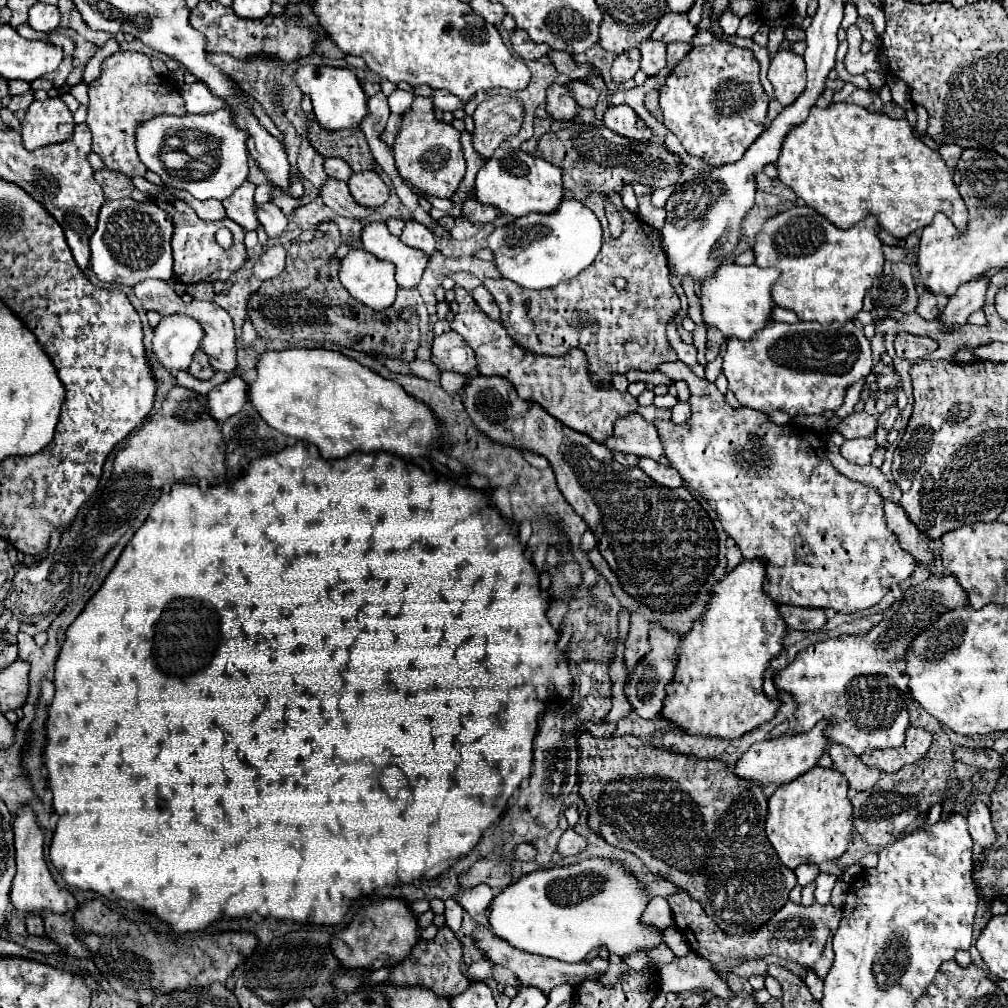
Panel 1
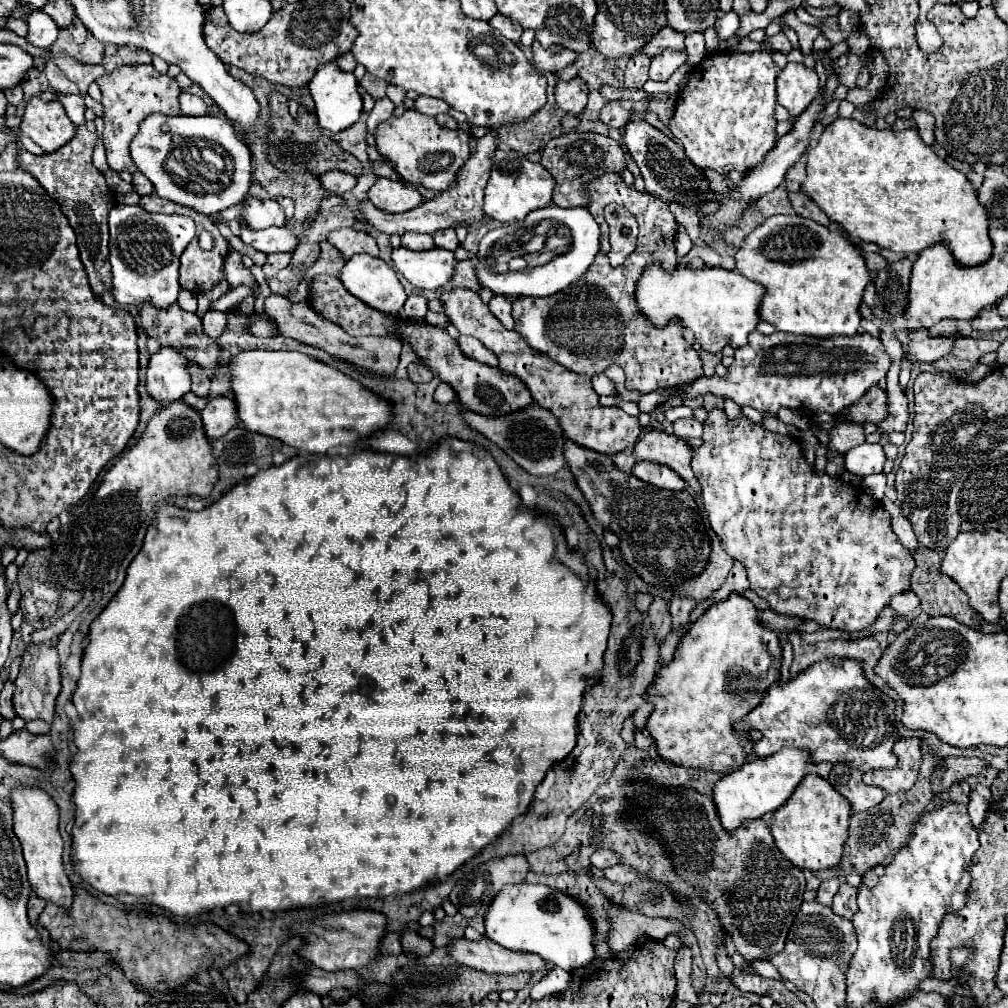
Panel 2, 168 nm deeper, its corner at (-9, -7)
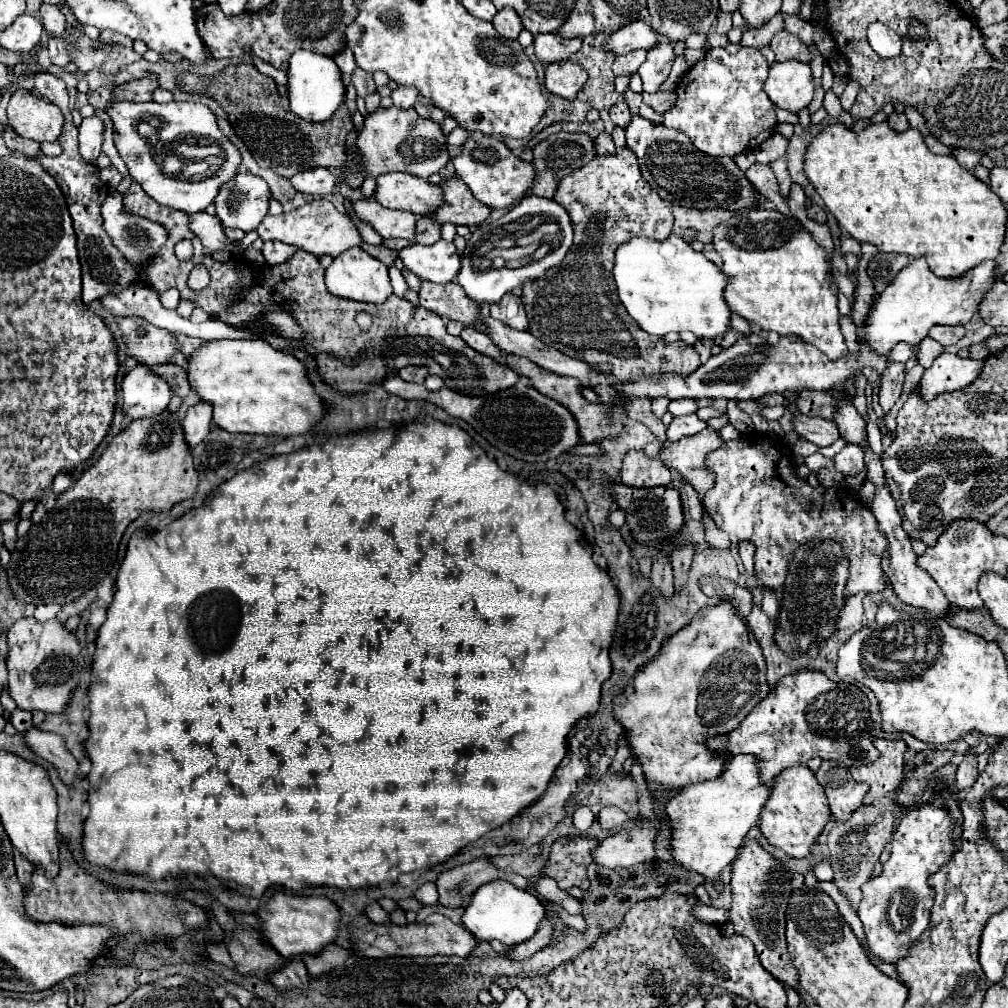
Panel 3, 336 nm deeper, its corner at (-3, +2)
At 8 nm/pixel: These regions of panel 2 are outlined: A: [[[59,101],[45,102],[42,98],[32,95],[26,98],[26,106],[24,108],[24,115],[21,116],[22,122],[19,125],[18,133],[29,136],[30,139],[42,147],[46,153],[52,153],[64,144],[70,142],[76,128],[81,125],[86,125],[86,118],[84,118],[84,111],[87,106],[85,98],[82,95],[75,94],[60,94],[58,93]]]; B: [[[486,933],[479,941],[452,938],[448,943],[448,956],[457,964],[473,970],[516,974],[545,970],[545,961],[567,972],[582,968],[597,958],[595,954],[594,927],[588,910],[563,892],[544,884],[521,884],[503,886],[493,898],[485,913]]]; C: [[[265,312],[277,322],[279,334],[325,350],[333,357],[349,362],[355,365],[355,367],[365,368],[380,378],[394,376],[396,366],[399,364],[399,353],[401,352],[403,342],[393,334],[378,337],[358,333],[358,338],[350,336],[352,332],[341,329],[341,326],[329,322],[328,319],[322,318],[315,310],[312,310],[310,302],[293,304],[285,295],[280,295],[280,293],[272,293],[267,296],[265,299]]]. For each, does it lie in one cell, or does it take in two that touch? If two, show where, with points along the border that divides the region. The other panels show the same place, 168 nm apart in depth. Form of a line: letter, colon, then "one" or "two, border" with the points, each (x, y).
A: two, border (59, 101), (67, 116), (77, 126)
B: two, border (485, 934), (508, 949), (537, 953), (544, 961)
C: one

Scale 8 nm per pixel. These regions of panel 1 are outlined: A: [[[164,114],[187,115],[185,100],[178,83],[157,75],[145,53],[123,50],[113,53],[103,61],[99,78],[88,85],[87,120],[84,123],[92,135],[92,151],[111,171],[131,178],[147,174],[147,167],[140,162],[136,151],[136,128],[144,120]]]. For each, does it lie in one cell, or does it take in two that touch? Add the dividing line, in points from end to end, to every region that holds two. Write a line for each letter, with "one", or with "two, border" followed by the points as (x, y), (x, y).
A: one

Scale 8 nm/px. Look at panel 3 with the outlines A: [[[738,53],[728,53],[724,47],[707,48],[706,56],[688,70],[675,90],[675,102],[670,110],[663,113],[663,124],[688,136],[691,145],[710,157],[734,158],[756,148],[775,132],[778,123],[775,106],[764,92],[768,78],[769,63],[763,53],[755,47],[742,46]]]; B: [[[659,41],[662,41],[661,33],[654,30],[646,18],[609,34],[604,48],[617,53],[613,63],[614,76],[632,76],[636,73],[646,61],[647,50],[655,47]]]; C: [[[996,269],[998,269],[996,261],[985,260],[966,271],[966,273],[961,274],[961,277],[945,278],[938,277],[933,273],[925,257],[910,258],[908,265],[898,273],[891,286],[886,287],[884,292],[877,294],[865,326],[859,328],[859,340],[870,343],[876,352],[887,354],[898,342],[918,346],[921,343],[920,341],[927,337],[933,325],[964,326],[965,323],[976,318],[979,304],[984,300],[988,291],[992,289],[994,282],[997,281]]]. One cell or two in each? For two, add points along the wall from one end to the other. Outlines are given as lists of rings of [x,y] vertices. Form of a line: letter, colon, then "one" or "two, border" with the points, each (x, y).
A: one
B: two, border (646, 50), (636, 48), (617, 54)
C: one

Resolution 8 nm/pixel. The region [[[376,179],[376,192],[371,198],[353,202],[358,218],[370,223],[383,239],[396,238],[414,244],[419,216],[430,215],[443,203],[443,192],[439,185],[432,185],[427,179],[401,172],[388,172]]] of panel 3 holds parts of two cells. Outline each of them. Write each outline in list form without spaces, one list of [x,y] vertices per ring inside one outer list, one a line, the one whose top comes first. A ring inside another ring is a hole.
[[[388,172],[376,179],[376,192],[373,199],[382,207],[414,213],[416,216],[430,215],[443,203],[443,192],[439,185],[432,185],[427,179],[415,177],[401,172]]]
[[[373,197],[355,201],[353,206],[358,218],[370,223],[383,239],[396,238],[414,244],[418,218],[414,213],[382,207]]]

